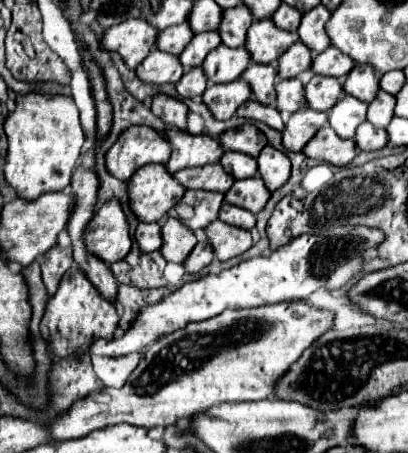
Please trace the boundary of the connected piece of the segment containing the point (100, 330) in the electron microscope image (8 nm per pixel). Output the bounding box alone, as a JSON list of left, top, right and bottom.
[41,268,119,358]

